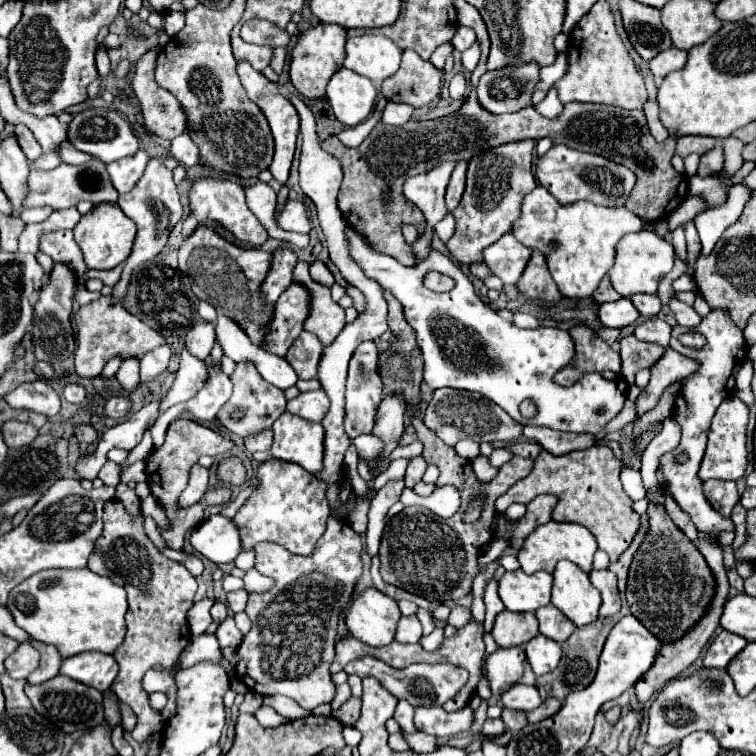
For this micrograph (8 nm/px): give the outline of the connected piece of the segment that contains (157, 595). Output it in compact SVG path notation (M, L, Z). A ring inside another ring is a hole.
M117 498L105 502L103 534L95 542L95 550L89 556L89 570L99 576L111 578L127 592L127 636L113 654L119 664L119 674L111 690L137 714L137 726L131 734L135 740L143 742L153 732L161 732L165 720L149 706L148 693L143 690L141 680L149 668L173 666L181 650L191 642L187 610L193 606L197 580L185 570L185 566L171 562L163 554L159 554L159 550L143 532L143 518L131 520Z

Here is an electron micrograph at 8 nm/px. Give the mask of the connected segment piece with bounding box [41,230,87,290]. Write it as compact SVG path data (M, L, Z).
M59 230L59 232L51 232L45 234L41 238L41 250L51 256L51 260L55 264L63 264L67 268L71 268L71 272L75 274L75 288L77 290L85 290L85 272L87 266L83 262L83 254L79 250L79 246L73 240L73 232L71 230Z

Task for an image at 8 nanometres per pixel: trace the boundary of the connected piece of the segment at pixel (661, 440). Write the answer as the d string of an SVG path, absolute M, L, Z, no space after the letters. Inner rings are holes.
M669 416L663 422L663 430L651 440L651 444L645 448L643 452L643 464L641 464L641 476L643 476L643 484L647 490L659 488L657 482L657 466L659 466L659 458L665 452L673 452L679 446L681 440L681 426L675 420L675 416Z

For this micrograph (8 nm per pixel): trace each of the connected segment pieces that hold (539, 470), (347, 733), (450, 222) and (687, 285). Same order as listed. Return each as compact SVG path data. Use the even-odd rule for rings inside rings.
M595 444L587 450L575 450L563 456L553 456L551 452L541 450L541 454L535 458L531 474L499 496L495 500L495 510L503 514L511 502L529 504L539 494L555 494L559 502L555 504L553 520L583 524L597 538L599 550L607 552L611 562L617 562L641 526L641 516L631 508L633 500L625 494L621 484L623 466L627 464L617 458L607 444Z
M345 726L345 728L343 728L343 738L345 738L345 744L347 744L347 746L355 748L355 746L361 742L361 732L355 730L353 726Z
M451 213L435 225L435 233L445 243L455 231L455 219Z
M684 274L673 282L673 290L675 292L690 291L694 294L698 293L698 289L695 283L693 283L691 278L689 278L687 274Z

